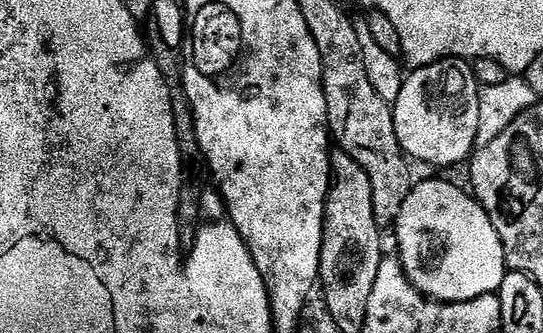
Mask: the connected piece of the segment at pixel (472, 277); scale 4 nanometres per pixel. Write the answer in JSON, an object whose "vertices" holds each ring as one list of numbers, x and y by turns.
{"vertices":[[418,180,407,195,407,203,403,203,403,211,399,211,396,229,396,252,400,256,401,266,404,267,409,282,425,296,450,305,498,292,507,272,505,248,499,239,499,231,495,231,487,211,477,202,472,192,465,190,464,193,459,186,452,185,449,181]]}

